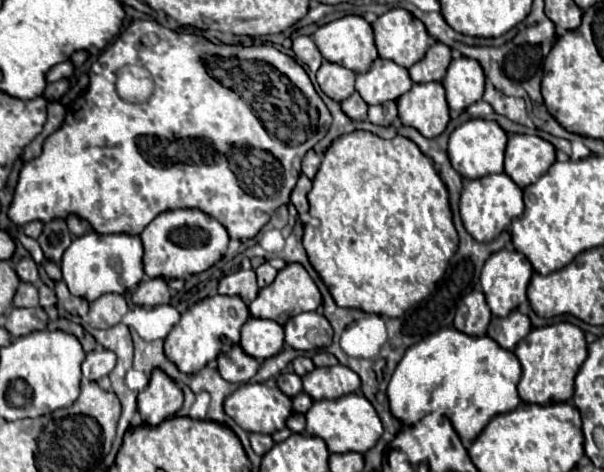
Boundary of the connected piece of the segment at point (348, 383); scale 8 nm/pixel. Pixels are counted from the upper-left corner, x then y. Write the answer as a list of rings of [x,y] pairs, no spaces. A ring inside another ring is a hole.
[[[342,364],[314,368],[314,372],[302,376],[302,382],[304,382],[304,392],[312,400],[322,400],[322,398],[334,400],[338,396],[360,390],[358,374]]]

